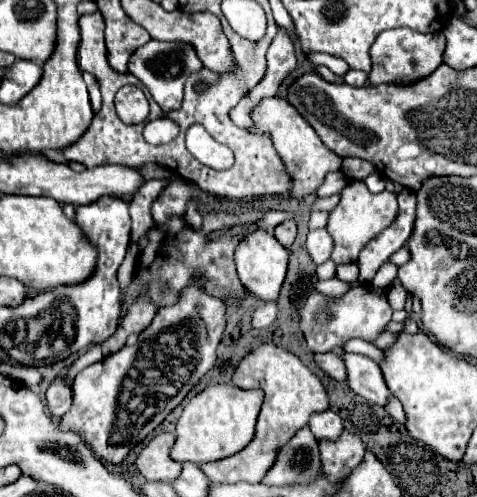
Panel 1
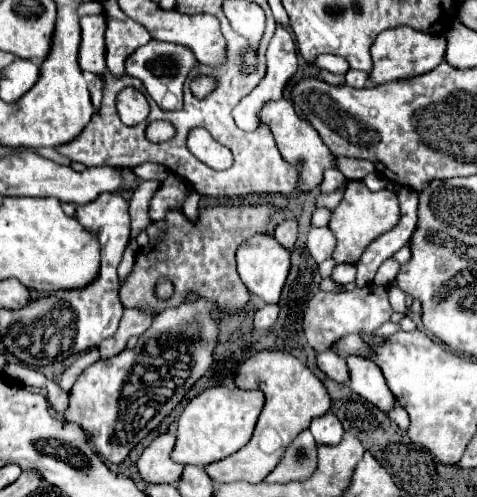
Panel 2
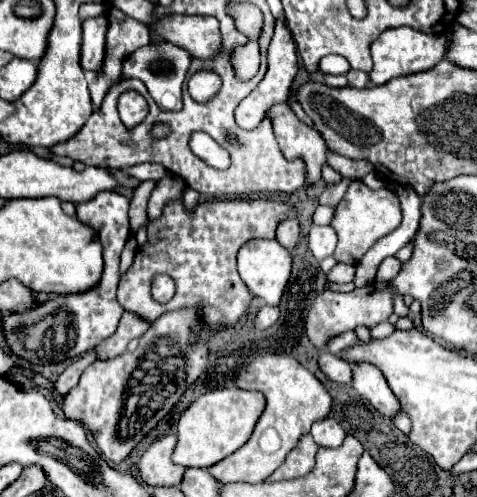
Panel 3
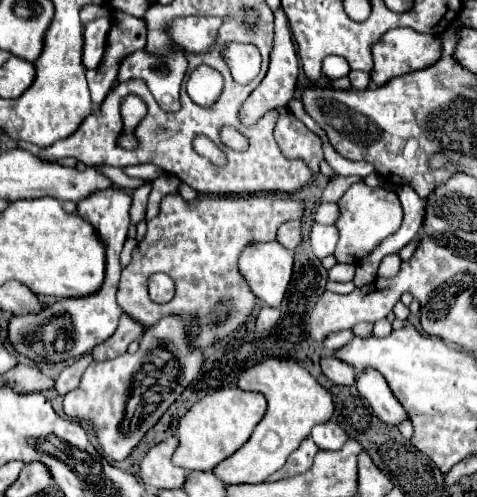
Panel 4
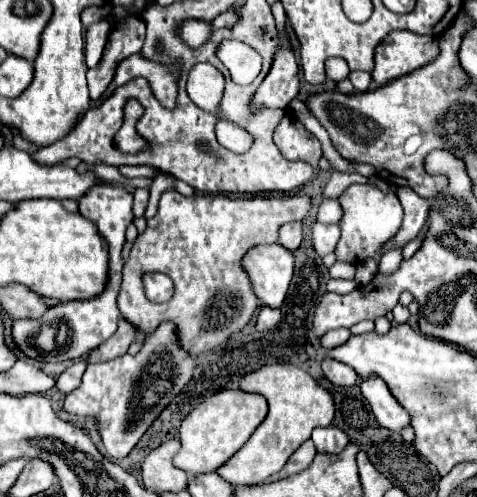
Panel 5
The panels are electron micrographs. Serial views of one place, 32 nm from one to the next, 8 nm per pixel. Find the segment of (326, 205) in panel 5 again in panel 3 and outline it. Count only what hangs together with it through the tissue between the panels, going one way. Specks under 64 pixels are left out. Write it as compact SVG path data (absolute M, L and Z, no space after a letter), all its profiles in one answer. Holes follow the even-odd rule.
M318 206L314 210L314 218L312 220L314 220L314 224L324 226L324 224L330 224L332 216L334 216L334 208L330 208L330 206Z

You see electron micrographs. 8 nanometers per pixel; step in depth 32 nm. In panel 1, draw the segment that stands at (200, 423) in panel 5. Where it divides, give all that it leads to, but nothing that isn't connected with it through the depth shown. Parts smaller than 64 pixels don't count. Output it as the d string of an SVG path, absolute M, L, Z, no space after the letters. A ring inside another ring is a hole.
M214 384L196 394L182 410L182 416L176 424L176 442L170 456L176 462L214 462L228 458L252 442L256 432L256 418L262 406L262 392L242 390L230 384Z

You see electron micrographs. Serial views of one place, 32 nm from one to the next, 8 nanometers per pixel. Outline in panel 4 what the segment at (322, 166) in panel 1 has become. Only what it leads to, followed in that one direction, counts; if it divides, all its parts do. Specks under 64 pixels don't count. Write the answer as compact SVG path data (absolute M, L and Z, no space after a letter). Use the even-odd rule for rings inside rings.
M276 108L280 112L274 128L274 138L288 160L300 158L308 164L312 174L320 174L320 162L324 160L322 140L308 130L288 108Z

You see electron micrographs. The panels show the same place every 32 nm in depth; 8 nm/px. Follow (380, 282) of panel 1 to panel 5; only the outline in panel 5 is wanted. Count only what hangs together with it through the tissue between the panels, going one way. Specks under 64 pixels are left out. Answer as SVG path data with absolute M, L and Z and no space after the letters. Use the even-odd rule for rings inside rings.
M396 248L396 250L390 250L390 252L386 252L384 256L382 256L382 260L380 260L380 274L392 274L392 272L396 272L398 270L398 266L400 266L400 262L402 262L402 254L400 254L402 250L400 248Z

